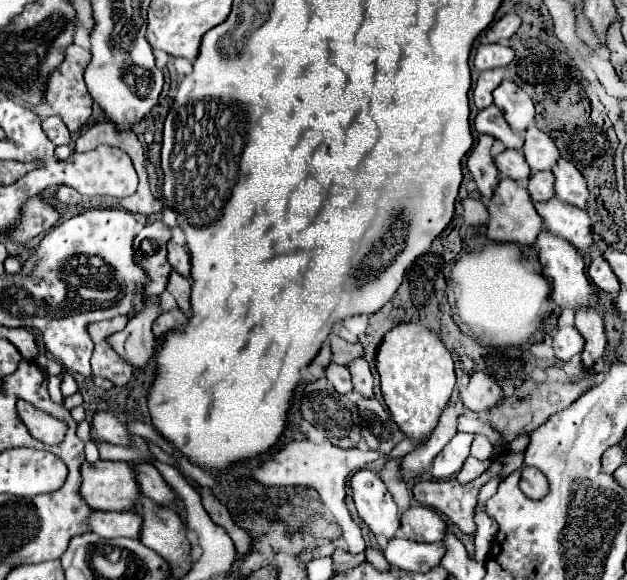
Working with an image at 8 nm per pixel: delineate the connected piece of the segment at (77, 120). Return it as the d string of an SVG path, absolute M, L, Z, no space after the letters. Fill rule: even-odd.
M69 44L69 48L65 50L65 60L47 76L43 102L37 106L29 106L29 108L41 118L59 116L65 122L65 126L69 128L69 132L77 132L89 120L91 106L93 106L93 100L89 100L89 92L83 82L83 70L85 70L87 62L89 62L89 52L79 48L77 44Z

